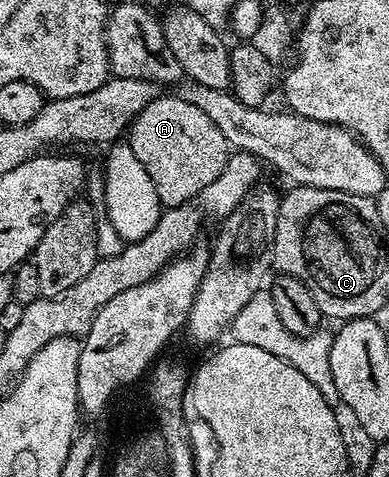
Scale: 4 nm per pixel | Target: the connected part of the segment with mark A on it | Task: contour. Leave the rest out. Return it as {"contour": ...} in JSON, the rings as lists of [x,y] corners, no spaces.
{"contour":[[[178,96],[155,98],[135,120],[126,134],[126,144],[138,156],[142,168],[154,180],[161,207],[187,206],[226,168],[230,147],[226,136],[218,132],[214,120],[202,108]]]}

